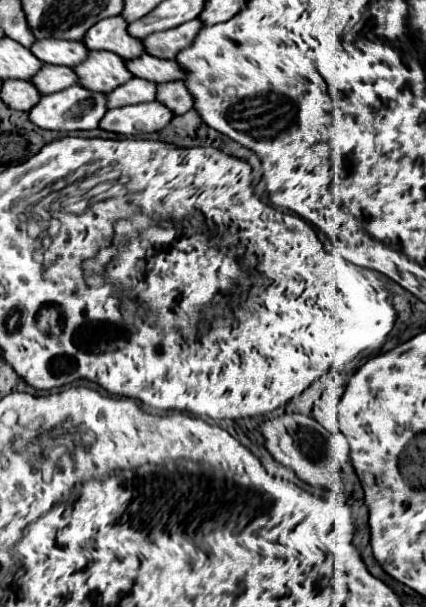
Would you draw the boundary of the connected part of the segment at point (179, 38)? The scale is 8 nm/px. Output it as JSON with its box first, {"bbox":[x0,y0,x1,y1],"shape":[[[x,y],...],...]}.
{"bbox":[142,18,202,60],"shape":[[[196,18],[196,20],[190,20],[182,26],[178,26],[178,28],[154,32],[154,34],[146,36],[142,40],[142,46],[144,46],[144,52],[150,56],[174,60],[180,50],[184,50],[186,46],[192,44],[192,40],[196,38],[196,34],[200,30],[202,30],[202,22]]]}

